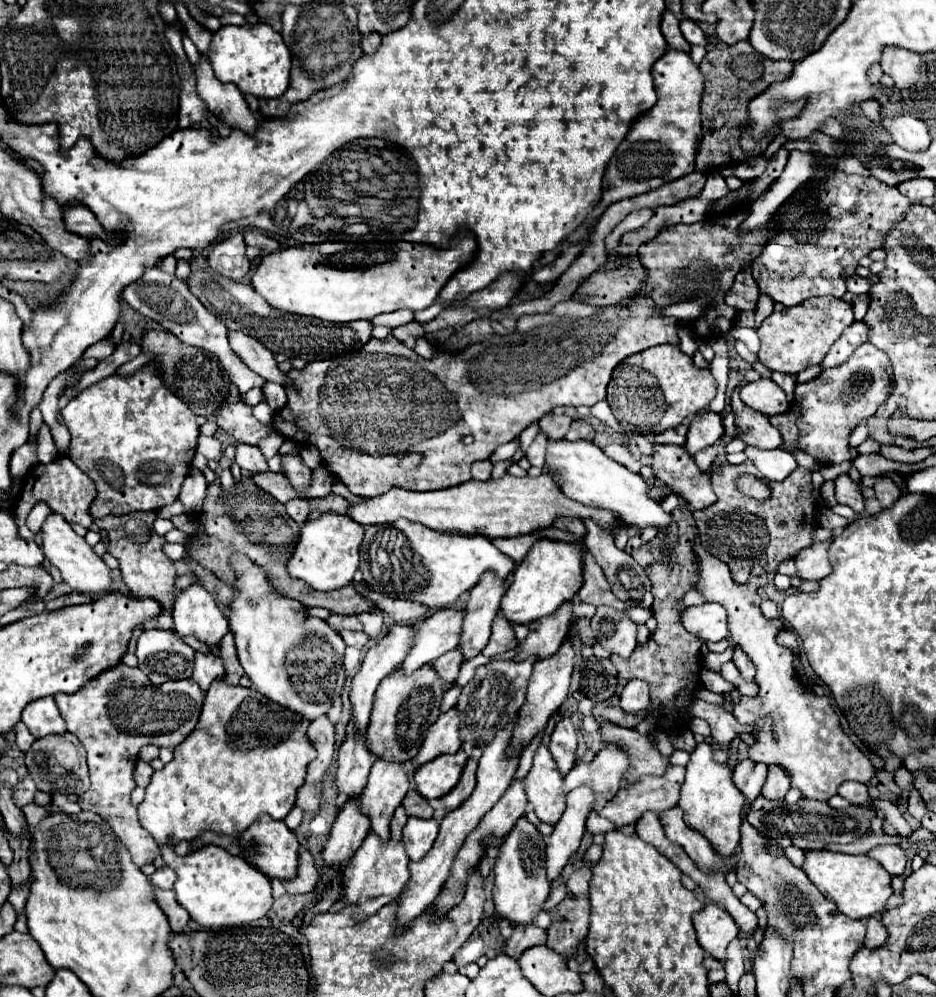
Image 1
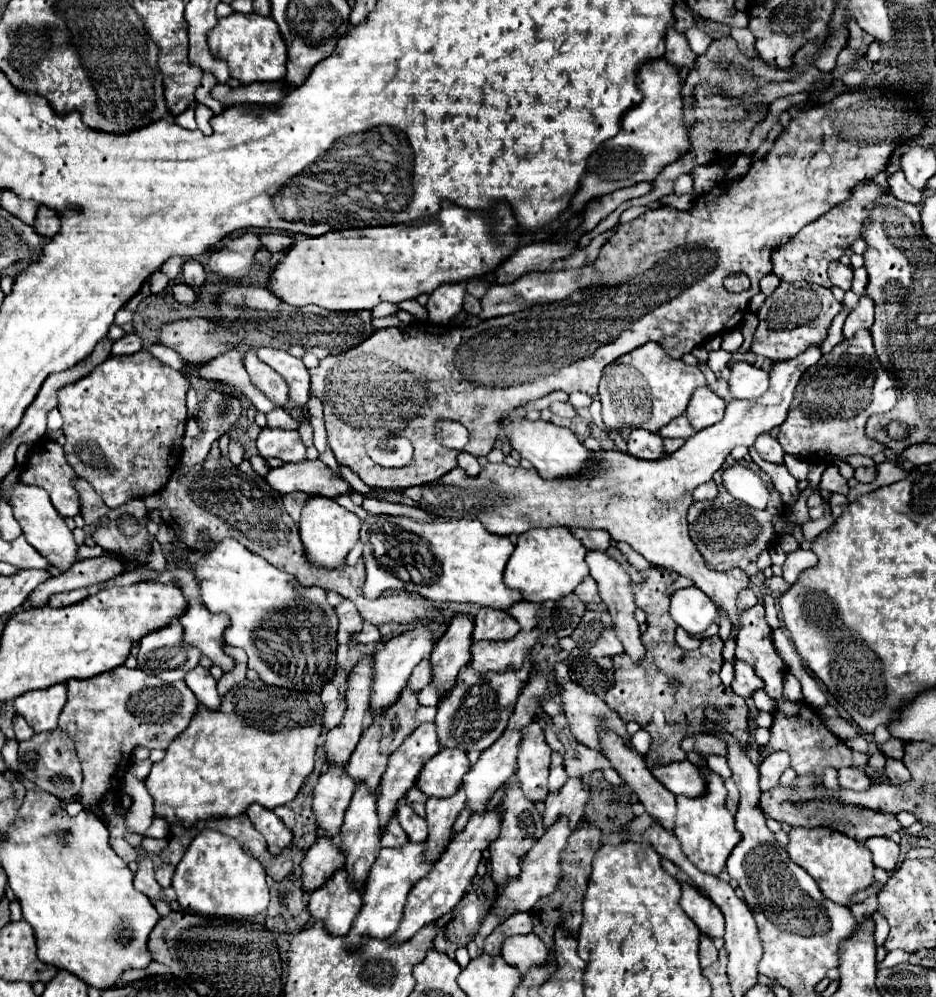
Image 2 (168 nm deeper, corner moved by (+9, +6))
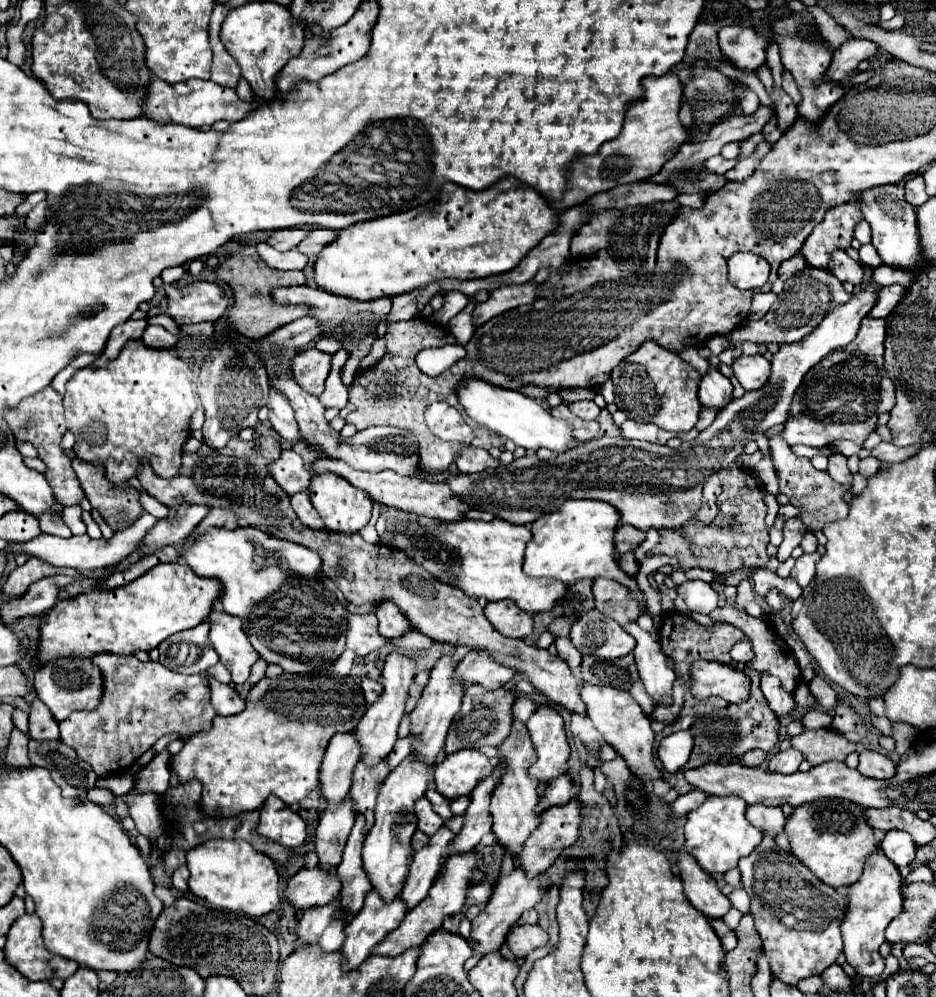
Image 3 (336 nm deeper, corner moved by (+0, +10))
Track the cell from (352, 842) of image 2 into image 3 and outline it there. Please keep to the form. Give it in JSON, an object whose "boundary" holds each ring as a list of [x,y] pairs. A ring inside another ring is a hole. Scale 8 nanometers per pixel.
{"boundary":[[[357,815],[353,831],[349,835],[349,841],[343,851],[343,861],[335,869],[339,873],[341,881],[341,897],[343,897],[343,909],[347,909],[349,915],[359,913],[363,907],[365,895],[371,891],[371,881],[367,873],[363,871],[363,861],[361,861],[361,847],[363,847],[363,815]]]}

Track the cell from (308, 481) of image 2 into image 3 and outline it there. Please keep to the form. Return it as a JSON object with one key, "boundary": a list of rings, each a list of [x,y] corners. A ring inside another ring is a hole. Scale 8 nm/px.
{"boundary":[[[319,459],[319,463],[313,469],[315,473],[321,471],[333,471],[341,477],[345,477],[351,485],[367,491],[375,501],[393,507],[393,509],[401,509],[407,513],[415,513],[415,515],[427,515],[431,519],[439,519],[439,521],[459,521],[463,519],[463,515],[471,509],[465,501],[459,501],[459,497],[455,497],[455,493],[451,493],[451,489],[447,489],[445,483],[427,483],[421,479],[411,479],[411,477],[401,477],[393,471],[381,471],[381,473],[367,473],[367,471],[355,471],[351,469],[347,463],[343,461],[335,461],[335,459]]]}

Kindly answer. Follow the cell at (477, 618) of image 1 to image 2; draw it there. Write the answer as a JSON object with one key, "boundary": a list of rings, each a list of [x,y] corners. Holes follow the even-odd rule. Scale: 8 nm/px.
{"boundary":[[[456,613],[432,651],[432,681],[438,685],[442,695],[454,685],[458,671],[470,661],[472,627],[474,623],[468,613]]]}

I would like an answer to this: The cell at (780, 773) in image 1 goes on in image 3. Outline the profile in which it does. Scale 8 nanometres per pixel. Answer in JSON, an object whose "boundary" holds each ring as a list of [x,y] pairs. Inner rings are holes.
{"boundary":[[[789,747],[789,749],[777,751],[775,755],[771,755],[769,771],[773,771],[773,773],[795,773],[797,767],[801,765],[801,761],[803,761],[803,753]]]}

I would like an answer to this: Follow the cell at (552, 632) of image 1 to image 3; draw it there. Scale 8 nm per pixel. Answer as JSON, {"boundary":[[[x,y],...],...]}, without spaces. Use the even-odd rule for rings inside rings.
{"boundary":[[[467,651],[455,669],[455,677],[463,681],[463,687],[483,685],[485,689],[499,689],[515,677],[515,671],[499,665],[483,651]]]}

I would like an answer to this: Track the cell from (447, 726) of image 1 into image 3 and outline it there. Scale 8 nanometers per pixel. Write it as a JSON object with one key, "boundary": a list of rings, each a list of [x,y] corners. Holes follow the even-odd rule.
{"boundary":[[[407,757],[393,773],[389,773],[389,777],[385,779],[379,791],[379,799],[375,805],[375,825],[363,843],[363,869],[367,869],[371,877],[371,885],[383,897],[383,901],[391,901],[391,897],[399,897],[403,889],[413,857],[411,837],[417,831],[417,817],[413,805],[417,799],[425,795],[427,781],[431,775],[433,775],[431,765]]]}

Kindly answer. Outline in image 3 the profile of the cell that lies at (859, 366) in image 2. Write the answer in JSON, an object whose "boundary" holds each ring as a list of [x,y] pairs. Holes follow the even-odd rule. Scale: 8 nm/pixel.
{"boundary":[[[865,317],[855,341],[831,351],[827,357],[823,357],[823,361],[819,361],[813,369],[809,369],[809,373],[805,375],[803,383],[799,385],[799,389],[793,397],[789,419],[785,421],[785,429],[781,431],[781,437],[789,445],[803,443],[809,447],[825,447],[837,439],[851,439],[857,445],[863,445],[865,439],[869,437],[869,433],[875,431],[877,417],[895,405],[895,385],[885,375],[885,369],[883,369],[885,325],[887,325],[885,319]]]}

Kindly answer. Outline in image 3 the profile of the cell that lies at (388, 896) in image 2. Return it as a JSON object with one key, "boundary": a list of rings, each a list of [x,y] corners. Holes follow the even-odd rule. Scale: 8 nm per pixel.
{"boundary":[[[373,889],[367,899],[365,899],[365,905],[363,909],[347,923],[347,941],[343,943],[343,949],[341,949],[341,957],[343,957],[343,969],[345,971],[351,971],[355,967],[359,967],[371,953],[371,949],[381,943],[393,929],[399,927],[399,923],[403,921],[405,917],[405,905],[401,899],[395,899],[393,903],[385,903],[379,893]]]}

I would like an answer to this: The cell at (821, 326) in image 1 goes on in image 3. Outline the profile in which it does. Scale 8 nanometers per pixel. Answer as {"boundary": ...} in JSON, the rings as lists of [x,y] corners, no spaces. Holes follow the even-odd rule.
{"boundary":[[[807,267],[785,281],[783,293],[777,295],[775,303],[771,305],[771,309],[763,319],[745,321],[743,325],[739,325],[739,329],[727,333],[727,337],[733,341],[733,345],[743,345],[747,341],[749,343],[797,343],[803,337],[807,337],[831,309],[845,303],[849,297],[851,295],[843,289],[843,283],[835,279],[829,271]]]}

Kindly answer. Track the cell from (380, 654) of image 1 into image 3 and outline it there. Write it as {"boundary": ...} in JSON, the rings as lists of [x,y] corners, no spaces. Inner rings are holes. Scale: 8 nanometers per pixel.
{"boundary":[[[355,733],[333,735],[319,769],[321,797],[325,801],[343,801],[343,797],[347,797],[359,753],[361,751],[355,741]]]}

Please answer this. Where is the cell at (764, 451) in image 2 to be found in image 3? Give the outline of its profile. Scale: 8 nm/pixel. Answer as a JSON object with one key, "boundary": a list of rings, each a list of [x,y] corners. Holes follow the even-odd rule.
{"boundary":[[[773,435],[771,437],[771,455],[773,455],[773,463],[777,467],[777,475],[779,475],[779,493],[789,497],[789,503],[795,505],[801,513],[799,519],[805,523],[805,527],[813,527],[813,529],[823,529],[823,525],[827,521],[839,521],[847,517],[847,503],[843,501],[845,493],[851,489],[851,485],[839,485],[835,483],[827,471],[817,471],[809,459],[805,457],[797,457],[795,453],[791,453],[789,445],[779,437]]]}

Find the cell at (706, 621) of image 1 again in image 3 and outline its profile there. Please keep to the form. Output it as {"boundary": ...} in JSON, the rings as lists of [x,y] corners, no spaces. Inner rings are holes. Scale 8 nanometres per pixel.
{"boundary":[[[685,581],[681,585],[675,585],[675,591],[683,597],[689,611],[697,611],[703,615],[709,615],[717,607],[717,591],[705,583],[705,581]]]}

